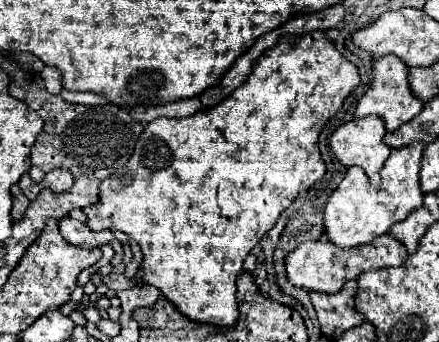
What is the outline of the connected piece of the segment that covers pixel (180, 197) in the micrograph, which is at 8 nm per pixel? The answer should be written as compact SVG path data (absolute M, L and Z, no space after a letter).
M310 31L306 35L300 35L300 39L292 37L280 37L280 41L266 49L258 61L254 63L250 75L246 77L246 81L230 95L226 97L222 103L200 111L198 115L186 117L186 119L156 119L152 123L148 123L134 147L134 153L130 157L130 161L126 163L126 167L122 167L122 171L116 171L114 175L110 175L108 179L102 181L100 187L100 199L98 203L90 205L84 209L84 213L88 215L88 227L94 231L102 231L102 229L118 229L128 233L132 239L138 241L142 253L144 253L144 277L142 281L150 283L150 285L158 285L158 289L162 291L162 295L172 301L188 319L192 321L204 321L204 323L212 323L212 325L234 325L238 319L238 303L236 303L236 279L242 271L242 263L248 257L248 253L258 245L258 241L262 239L262 235L274 227L276 219L280 217L280 213L284 209L290 207L290 203L302 193L308 191L316 181L320 181L326 175L326 163L320 155L318 149L318 137L320 137L320 129L324 127L324 123L334 117L338 113L338 109L342 107L342 103L346 101L346 97L360 85L360 71L358 67L348 61L338 49L336 45L328 39L328 35L324 31Z

